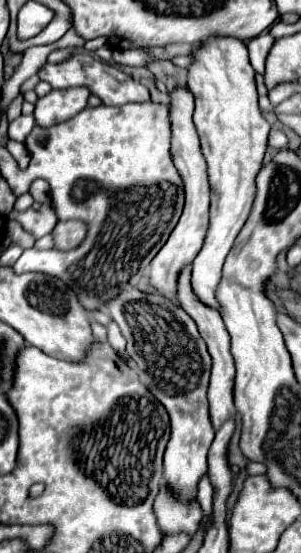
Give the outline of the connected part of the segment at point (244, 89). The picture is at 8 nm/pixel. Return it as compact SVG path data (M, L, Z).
M215 38L203 42L201 50L193 52L195 62L189 66L187 88L195 98L193 124L201 140L201 152L207 162L211 186L211 222L205 244L193 260L191 286L199 302L219 310L215 290L219 286L223 264L231 252L235 238L245 226L251 204L255 200L255 176L261 170L267 150L269 124L259 112L255 92L255 72L249 64L247 46L237 38Z

